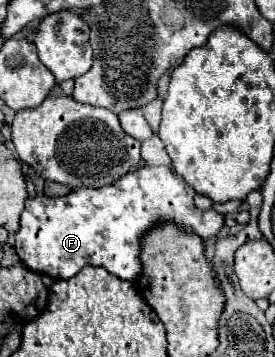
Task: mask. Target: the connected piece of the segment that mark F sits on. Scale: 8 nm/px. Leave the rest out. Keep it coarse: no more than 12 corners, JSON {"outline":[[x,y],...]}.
{"outline":[[168,166],[102,188],[26,200],[22,264],[54,280],[102,266],[142,272],[158,224],[202,240],[224,216],[198,210]]}

